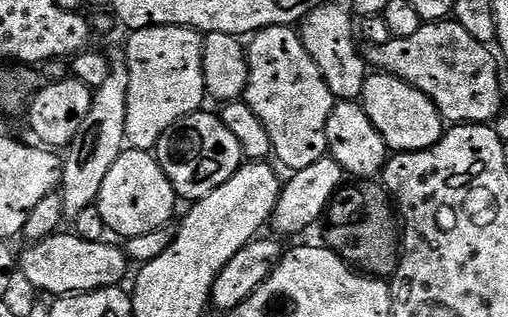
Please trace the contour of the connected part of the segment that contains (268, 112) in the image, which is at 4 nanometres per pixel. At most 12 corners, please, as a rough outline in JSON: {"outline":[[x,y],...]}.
{"outline":[[298,29],[248,41],[243,99],[276,163],[326,159],[335,97]]}

